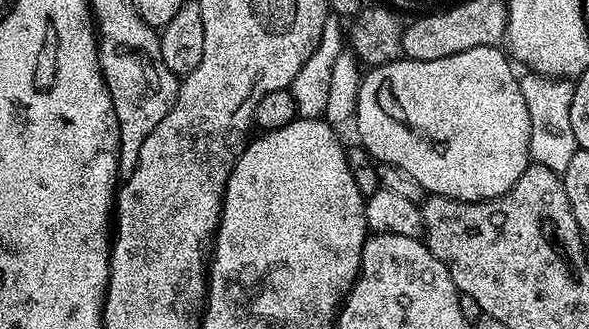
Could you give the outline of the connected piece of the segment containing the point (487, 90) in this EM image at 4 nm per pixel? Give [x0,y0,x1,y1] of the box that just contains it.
[353,46,532,202]

